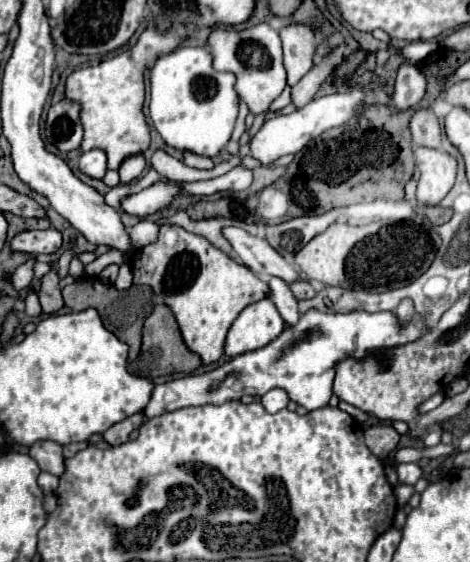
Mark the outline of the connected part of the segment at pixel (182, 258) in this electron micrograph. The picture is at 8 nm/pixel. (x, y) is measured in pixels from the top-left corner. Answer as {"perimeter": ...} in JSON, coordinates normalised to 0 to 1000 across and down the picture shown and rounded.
{"perimeter":[[[347,400],[338,411],[334,432],[287,447],[287,472],[283,472],[283,454],[274,468],[279,468],[279,479],[287,475],[287,507],[317,507],[330,518],[330,525],[347,532],[347,539],[368,553],[377,568],[381,589],[389,596],[389,610],[406,628],[419,628],[428,635],[432,649],[466,642],[466,635],[474,632],[474,610],[479,610],[483,589],[491,575],[504,568],[504,560],[526,543],[555,536],[572,525],[572,507],[551,500],[530,475],[500,468],[487,454],[453,440],[440,425],[372,400]]]}

